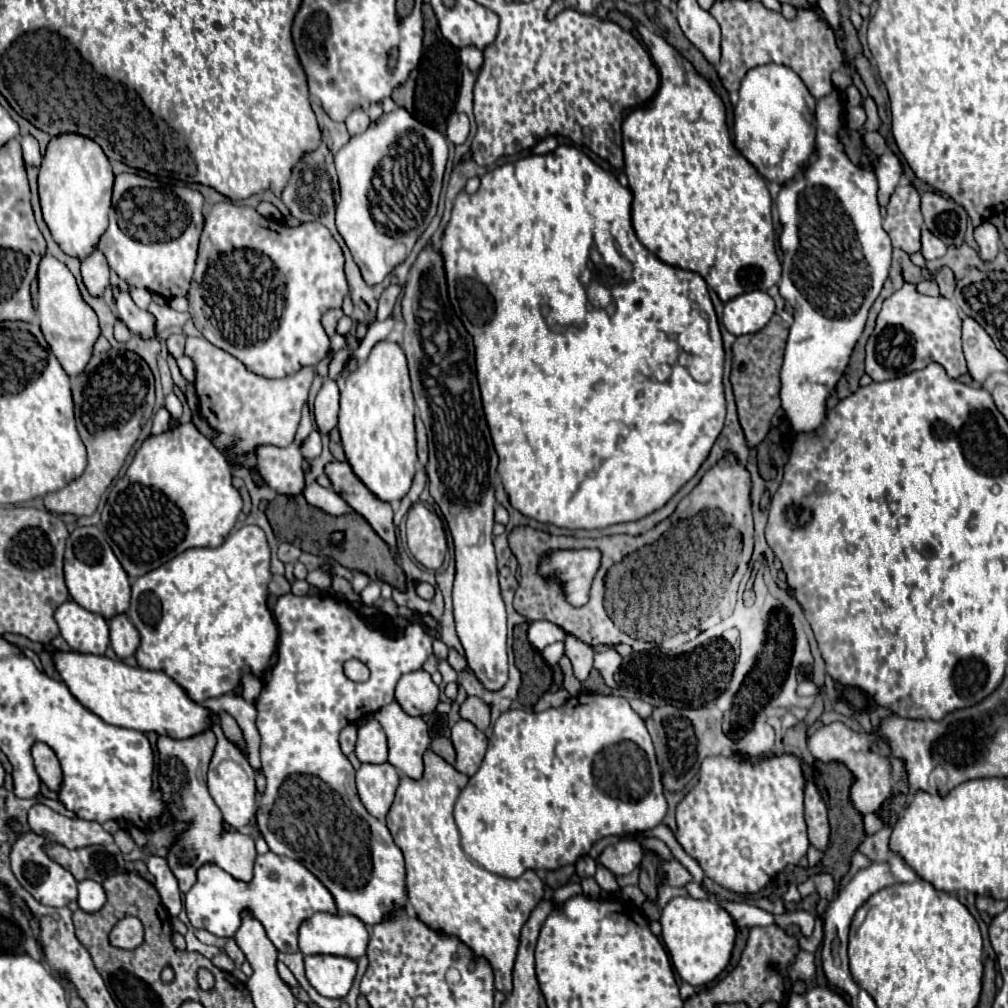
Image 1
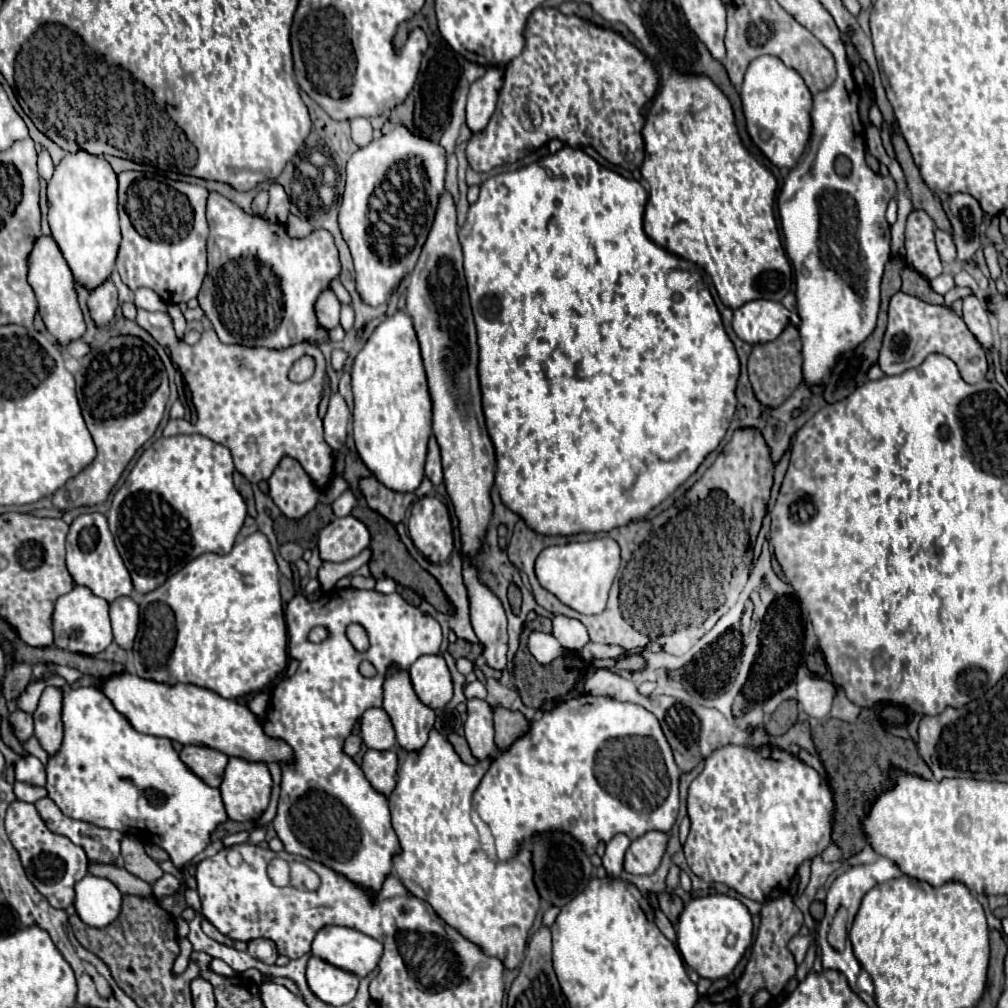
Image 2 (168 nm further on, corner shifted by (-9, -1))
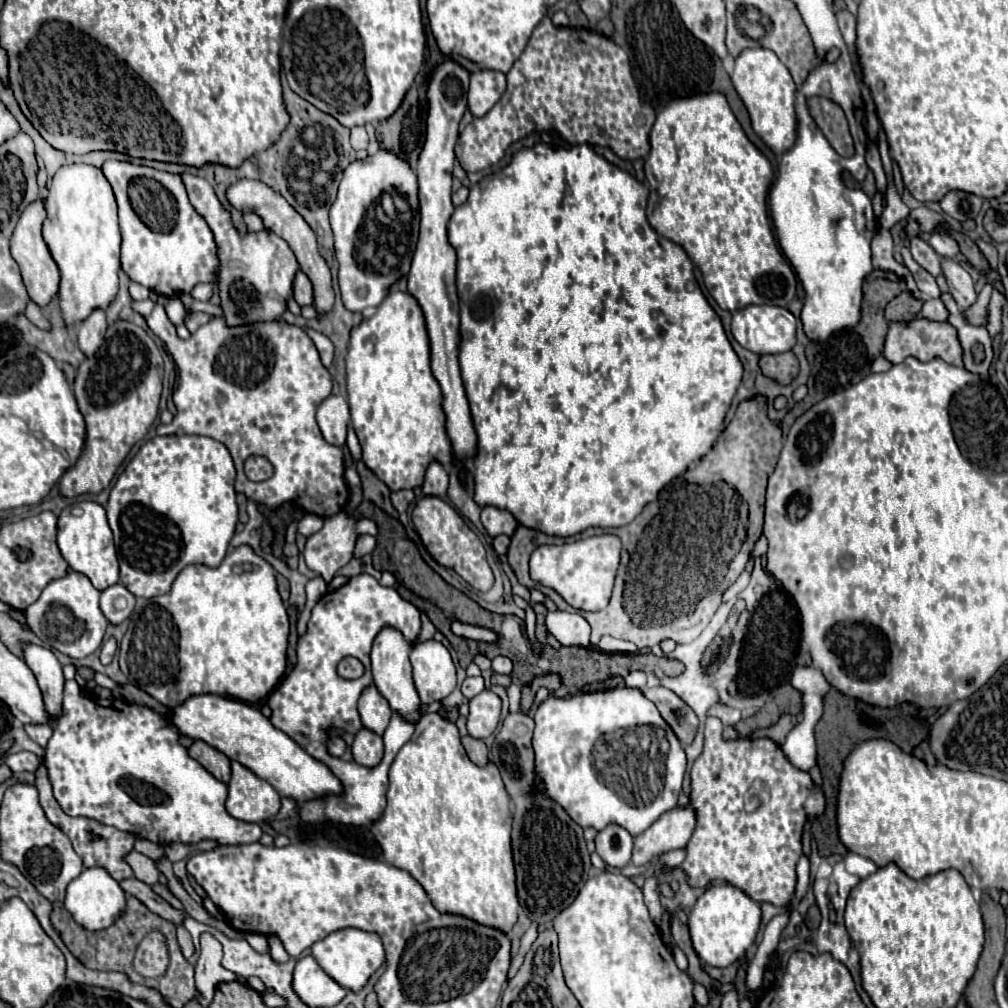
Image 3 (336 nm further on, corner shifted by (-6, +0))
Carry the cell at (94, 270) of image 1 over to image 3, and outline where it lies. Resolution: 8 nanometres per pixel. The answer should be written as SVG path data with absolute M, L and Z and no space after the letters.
M94 309L86 321L78 323L78 345L86 357L92 357L100 343L104 341L104 333L108 329L108 319L104 309Z

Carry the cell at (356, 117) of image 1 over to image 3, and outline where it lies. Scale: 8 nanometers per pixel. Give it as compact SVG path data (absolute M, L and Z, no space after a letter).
M352 127L350 129L350 143L356 151L366 149L368 147L368 133L364 127Z

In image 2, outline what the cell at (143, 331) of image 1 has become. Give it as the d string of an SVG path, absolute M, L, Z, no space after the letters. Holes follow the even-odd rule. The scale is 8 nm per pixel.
M137 310L137 324L145 328L159 344L171 348L173 352L173 364L181 370L189 390L191 390L191 400L197 410L197 422L182 419L170 419L163 430L163 436L175 436L175 434L201 434L207 436L209 440L223 444L231 450L235 468L251 482L259 484L261 480L269 480L281 458L289 456L295 458L311 482L315 484L317 490L327 490L331 484L333 476L333 450L323 438L323 424L319 418L319 402L323 398L323 376L325 376L325 358L323 352L309 340L297 342L289 348L273 350L273 348L251 348L251 346L239 346L239 344L223 344L215 330L205 330L201 334L201 340L193 346L185 344L183 340L175 338L173 324L165 312L149 312L149 310ZM303 354L311 354L317 362L315 374L301 382L295 384L287 378L287 372L295 360L299 360Z

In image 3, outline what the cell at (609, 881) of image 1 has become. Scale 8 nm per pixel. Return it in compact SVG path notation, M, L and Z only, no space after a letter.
M608 825L596 835L596 853L610 867L626 867L632 855L632 835L620 825Z

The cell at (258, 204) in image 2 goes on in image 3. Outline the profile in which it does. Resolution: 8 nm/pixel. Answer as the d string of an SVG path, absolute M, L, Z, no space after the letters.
M242 179L238 181L236 185L232 185L228 189L228 201L232 207L236 207L238 211L242 213L256 213L262 217L264 221L264 227L274 231L278 237L282 237L290 249L294 251L298 263L300 263L300 269L308 275L308 279L312 281L314 285L314 303L316 303L316 309L320 315L328 313L334 305L334 289L332 289L332 273L324 261L324 257L318 253L318 243L316 243L316 235L314 231L310 229L310 225L302 219L300 213L296 213L288 201L278 195L274 189L270 189L268 185L264 185L262 181L250 181L250 179Z

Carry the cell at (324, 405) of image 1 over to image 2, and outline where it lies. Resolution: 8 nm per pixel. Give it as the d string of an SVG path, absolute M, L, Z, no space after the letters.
M333 394L329 398L327 414L323 418L325 440L333 450L343 448L345 438L347 438L347 426L349 426L349 408L341 394Z

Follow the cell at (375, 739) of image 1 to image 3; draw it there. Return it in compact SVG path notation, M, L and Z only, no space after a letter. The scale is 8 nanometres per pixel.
M374 685L364 689L364 693L358 701L358 711L362 717L362 725L378 735L382 735L386 731L386 725L390 723L390 717L392 717L392 709L390 709L388 701L376 691Z

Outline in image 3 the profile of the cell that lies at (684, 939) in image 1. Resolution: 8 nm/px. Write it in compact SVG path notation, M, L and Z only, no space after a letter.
M712 885L694 903L688 915L688 931L692 947L700 961L712 967L728 967L740 959L754 943L760 927L760 905L734 885Z

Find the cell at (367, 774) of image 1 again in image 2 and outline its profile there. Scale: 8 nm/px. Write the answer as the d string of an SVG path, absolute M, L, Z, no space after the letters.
M367 750L361 770L375 790L389 796L397 776L397 752L395 750Z

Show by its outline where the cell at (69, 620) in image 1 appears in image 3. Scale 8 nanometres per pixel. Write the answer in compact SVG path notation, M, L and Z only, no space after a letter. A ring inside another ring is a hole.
M70 571L66 577L48 583L40 599L24 611L24 617L32 633L40 637L46 645L50 645L52 649L64 655L70 655L72 659L82 659L100 647L104 631L108 627L108 621L98 607L98 599L100 599L100 591L92 587L90 579L82 573ZM76 625L82 627L76 629Z

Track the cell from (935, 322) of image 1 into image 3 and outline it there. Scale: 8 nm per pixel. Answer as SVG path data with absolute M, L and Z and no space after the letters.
M914 317L910 321L892 321L888 325L888 335L886 335L886 343L884 343L884 359L888 359L890 363L902 363L906 357L916 357L920 361L932 361L934 357L944 359L950 365L958 365L962 367L962 345L958 339L958 331L956 327L952 327L948 321L940 323L940 321L932 321L926 317Z

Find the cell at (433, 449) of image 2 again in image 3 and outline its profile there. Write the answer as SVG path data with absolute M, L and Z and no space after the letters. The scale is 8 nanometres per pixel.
M436 459L430 463L430 467L426 471L422 491L424 491L424 495L446 497L446 491L448 491L448 473L446 473L444 465L438 463Z

